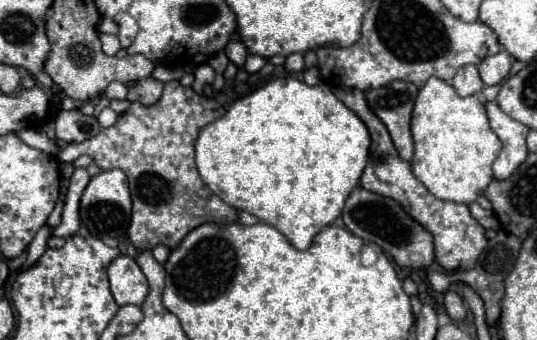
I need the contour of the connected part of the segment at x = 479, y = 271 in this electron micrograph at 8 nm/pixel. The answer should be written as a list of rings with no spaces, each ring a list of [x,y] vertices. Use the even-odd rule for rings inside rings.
[[[499,230],[495,238],[491,238],[483,250],[483,254],[479,256],[477,260],[477,266],[473,270],[467,270],[467,272],[451,272],[442,273],[426,270],[427,278],[431,284],[431,287],[436,291],[442,293],[447,291],[449,286],[454,282],[465,282],[469,284],[485,302],[485,310],[487,310],[487,324],[495,324],[497,318],[499,318],[499,302],[503,298],[503,280],[505,276],[511,272],[513,264],[515,264],[515,258],[519,254],[519,248],[521,248],[521,240],[511,234],[511,232],[505,232],[505,230]]]

